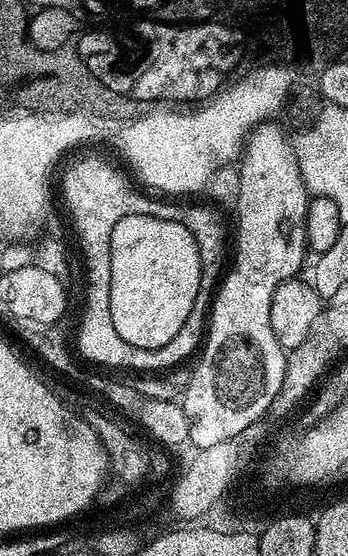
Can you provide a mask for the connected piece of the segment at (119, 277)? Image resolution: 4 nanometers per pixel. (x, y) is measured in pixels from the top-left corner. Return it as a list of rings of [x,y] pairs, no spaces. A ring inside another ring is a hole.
[[[125,215],[113,227],[111,244],[111,290],[109,291],[109,315],[113,315],[113,327],[125,343],[137,348],[160,349],[185,327],[185,319],[197,303],[199,284],[205,280],[205,266],[198,255],[193,235],[177,222],[149,215]]]

